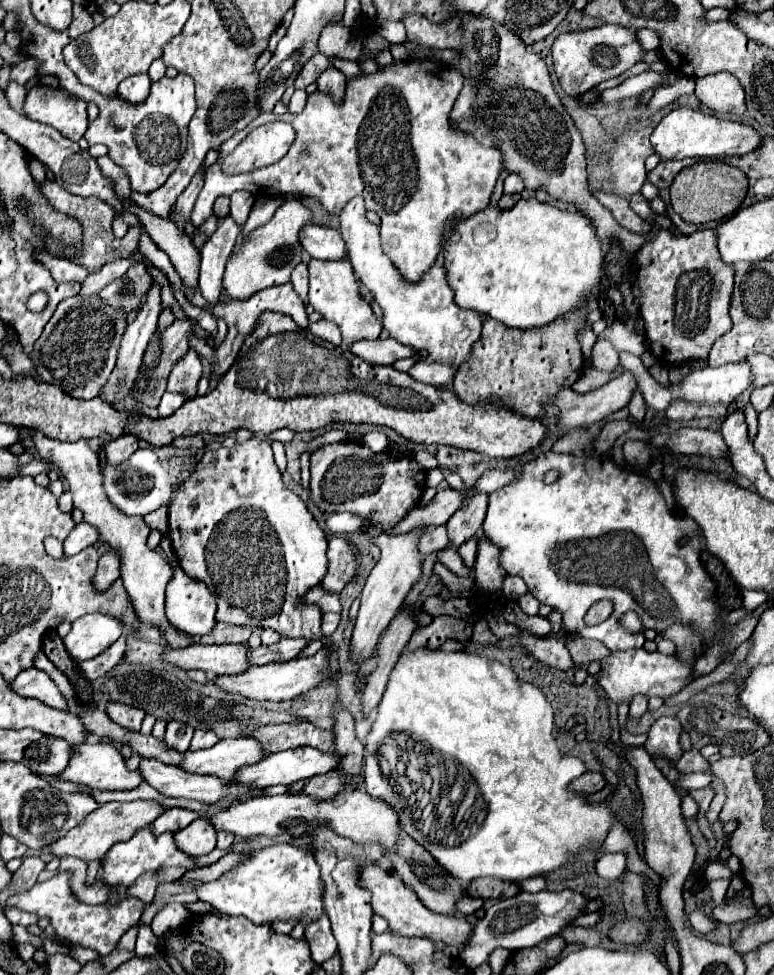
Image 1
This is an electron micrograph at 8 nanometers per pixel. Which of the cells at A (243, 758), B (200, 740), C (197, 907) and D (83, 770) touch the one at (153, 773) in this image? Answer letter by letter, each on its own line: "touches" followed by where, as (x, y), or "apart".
A: touches (205, 774)
B: apart
C: apart
D: touches (141, 774)

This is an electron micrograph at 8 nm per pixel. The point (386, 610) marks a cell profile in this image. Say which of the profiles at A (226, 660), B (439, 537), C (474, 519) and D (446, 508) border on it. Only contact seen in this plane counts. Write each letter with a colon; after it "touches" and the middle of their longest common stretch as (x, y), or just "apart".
A: apart
B: touches (419, 542)
C: apart
D: touches (409, 530)

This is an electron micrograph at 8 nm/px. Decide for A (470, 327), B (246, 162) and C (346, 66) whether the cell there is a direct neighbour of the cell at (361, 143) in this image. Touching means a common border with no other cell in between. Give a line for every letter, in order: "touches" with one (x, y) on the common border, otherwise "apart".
A: touches (395, 264)
B: touches (247, 135)
C: touches (355, 75)

